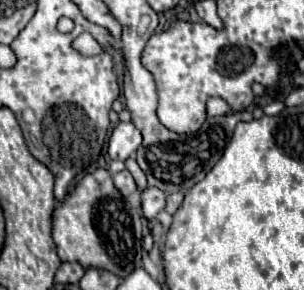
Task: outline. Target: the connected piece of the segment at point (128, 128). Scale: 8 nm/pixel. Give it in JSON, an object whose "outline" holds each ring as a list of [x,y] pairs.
{"outline":[[[119,122],[109,138],[109,156],[113,160],[127,160],[141,146],[141,132],[131,122]]]}

